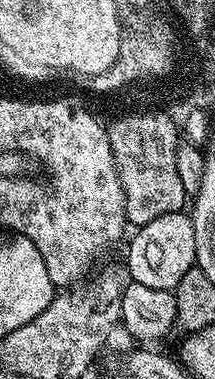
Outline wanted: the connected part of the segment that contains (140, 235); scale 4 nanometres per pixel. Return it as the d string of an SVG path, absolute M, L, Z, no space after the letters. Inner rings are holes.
M183 211L165 213L165 217L157 217L157 221L149 221L149 225L138 228L134 233L136 235L132 237L131 244L127 247L127 271L131 274L129 275L130 282L140 282L141 285L147 285L152 289L174 292L185 273L188 273L191 267L196 266L197 241L195 240L195 226L190 214Z

